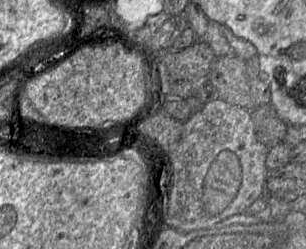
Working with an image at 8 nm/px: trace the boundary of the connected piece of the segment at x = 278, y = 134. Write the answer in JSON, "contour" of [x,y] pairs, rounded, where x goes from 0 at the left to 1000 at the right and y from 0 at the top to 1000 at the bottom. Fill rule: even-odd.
{"contour":[[[886,414],[830,430],[817,446],[833,542],[850,574],[886,598],[925,570],[941,498],[908,466]]]}

